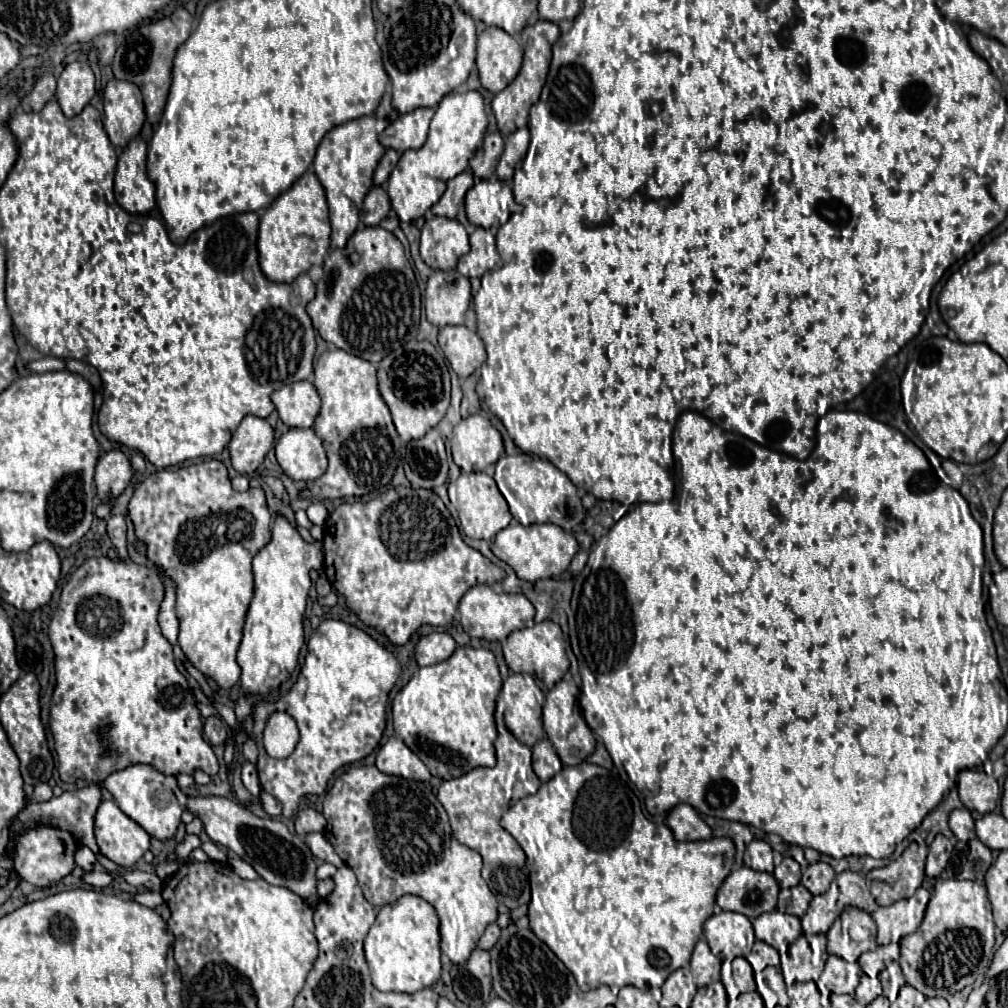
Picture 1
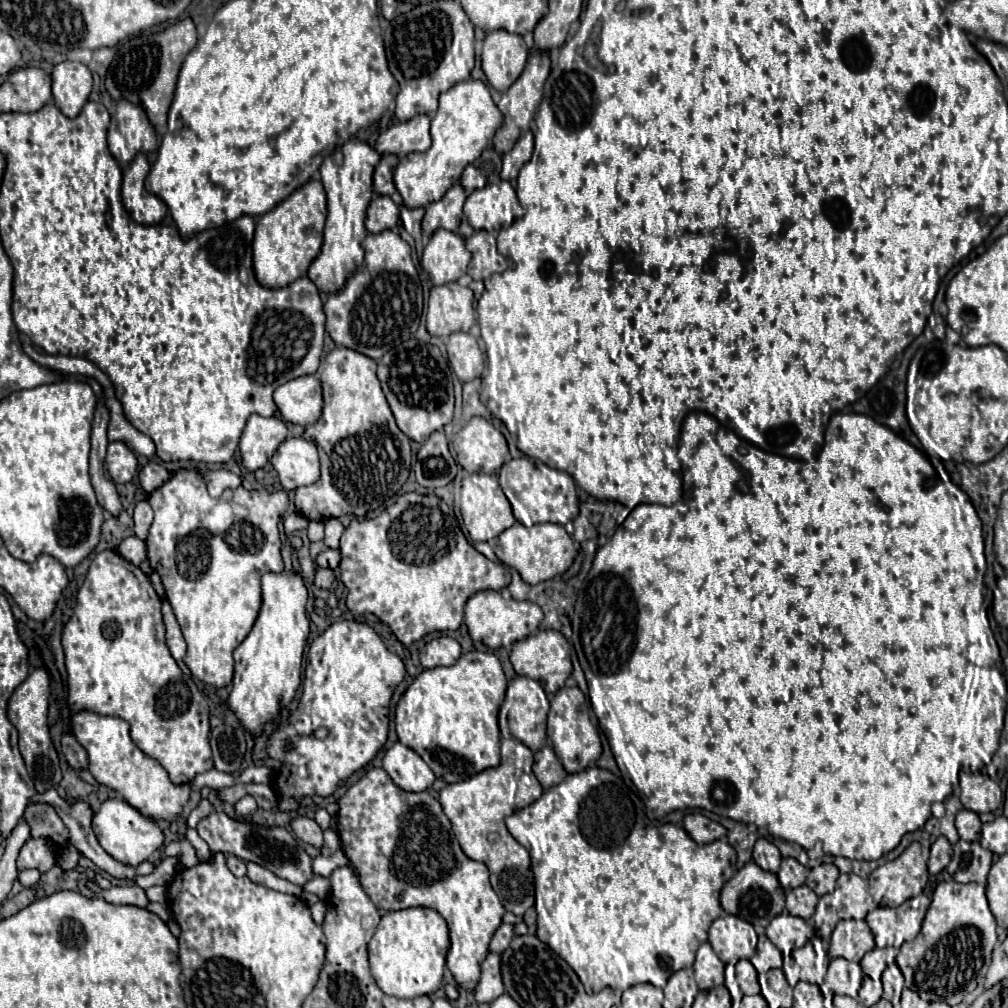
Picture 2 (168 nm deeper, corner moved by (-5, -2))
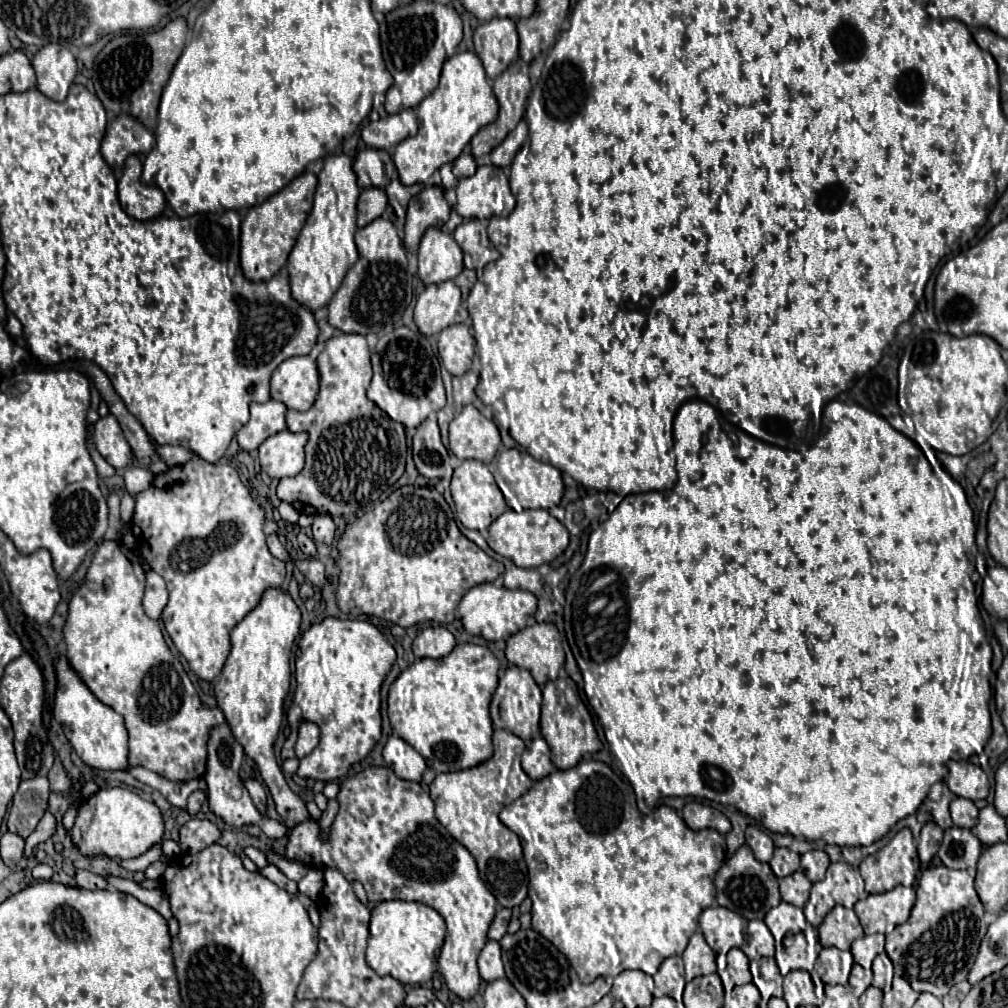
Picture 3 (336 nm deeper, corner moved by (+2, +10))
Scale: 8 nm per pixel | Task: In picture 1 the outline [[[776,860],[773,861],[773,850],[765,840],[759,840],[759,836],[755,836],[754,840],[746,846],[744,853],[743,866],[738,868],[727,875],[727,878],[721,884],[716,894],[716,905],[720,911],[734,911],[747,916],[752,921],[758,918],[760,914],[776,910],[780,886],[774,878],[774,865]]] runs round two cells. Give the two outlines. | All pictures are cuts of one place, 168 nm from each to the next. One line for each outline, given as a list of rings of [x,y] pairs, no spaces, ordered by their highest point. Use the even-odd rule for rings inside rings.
[[[755,836],[754,840],[746,846],[743,864],[758,872],[774,872],[773,850],[765,840],[759,840]]]
[[[743,864],[727,875],[716,894],[716,905],[720,911],[734,911],[752,921],[760,914],[776,910],[780,886],[773,873],[758,872]]]

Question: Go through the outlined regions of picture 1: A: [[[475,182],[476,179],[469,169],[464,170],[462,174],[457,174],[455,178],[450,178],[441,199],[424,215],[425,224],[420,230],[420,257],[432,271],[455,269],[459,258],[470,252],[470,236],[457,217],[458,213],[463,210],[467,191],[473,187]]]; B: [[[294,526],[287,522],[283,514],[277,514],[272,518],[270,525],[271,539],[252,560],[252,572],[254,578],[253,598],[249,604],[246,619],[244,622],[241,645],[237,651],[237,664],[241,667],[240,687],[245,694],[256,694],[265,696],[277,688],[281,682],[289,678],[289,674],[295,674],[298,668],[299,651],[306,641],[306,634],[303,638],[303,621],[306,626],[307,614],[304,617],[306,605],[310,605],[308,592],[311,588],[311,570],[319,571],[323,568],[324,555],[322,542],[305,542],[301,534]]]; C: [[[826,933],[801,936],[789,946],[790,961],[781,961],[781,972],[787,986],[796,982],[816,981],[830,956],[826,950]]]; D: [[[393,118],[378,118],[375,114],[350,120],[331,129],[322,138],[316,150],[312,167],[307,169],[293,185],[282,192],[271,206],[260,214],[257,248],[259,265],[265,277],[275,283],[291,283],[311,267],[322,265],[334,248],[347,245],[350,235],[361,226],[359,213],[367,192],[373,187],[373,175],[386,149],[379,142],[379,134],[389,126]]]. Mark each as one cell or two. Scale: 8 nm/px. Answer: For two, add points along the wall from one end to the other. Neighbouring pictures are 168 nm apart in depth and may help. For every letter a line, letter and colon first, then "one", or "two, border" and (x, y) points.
A: two, border (430, 211), (438, 215), (456, 218)
B: one
C: one
D: two, border (311, 167), (325, 192), (331, 229), (330, 245), (332, 248)

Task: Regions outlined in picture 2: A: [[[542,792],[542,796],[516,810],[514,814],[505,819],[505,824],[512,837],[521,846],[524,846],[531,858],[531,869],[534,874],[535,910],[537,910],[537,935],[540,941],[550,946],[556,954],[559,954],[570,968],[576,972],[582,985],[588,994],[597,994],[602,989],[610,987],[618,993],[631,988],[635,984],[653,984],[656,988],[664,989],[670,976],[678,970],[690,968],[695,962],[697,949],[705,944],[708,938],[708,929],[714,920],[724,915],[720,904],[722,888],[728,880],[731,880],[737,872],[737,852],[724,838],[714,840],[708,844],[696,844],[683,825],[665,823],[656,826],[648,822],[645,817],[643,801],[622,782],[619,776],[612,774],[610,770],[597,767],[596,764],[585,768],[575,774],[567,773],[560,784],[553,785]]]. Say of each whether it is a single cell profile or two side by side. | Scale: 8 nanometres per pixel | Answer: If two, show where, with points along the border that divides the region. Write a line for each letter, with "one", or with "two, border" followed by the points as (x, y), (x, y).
A: one

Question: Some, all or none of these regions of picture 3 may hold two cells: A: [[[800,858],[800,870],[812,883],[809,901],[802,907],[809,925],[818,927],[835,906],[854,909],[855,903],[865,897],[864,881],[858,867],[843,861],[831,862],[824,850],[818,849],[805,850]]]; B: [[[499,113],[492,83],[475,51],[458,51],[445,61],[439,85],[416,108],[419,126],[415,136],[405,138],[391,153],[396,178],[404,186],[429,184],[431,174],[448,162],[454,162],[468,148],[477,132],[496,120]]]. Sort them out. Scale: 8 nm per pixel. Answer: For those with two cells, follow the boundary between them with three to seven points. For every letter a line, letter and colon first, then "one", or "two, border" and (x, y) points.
A: two, border (831, 862), (826, 868), (824, 877), (812, 883)
B: one

